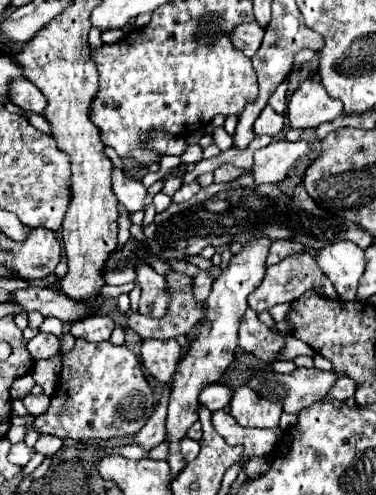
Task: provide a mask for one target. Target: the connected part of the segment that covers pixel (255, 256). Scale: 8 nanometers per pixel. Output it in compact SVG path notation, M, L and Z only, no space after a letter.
M253 241L253 245L243 245L243 251L235 255L227 269L213 281L211 295L207 299L207 313L209 313L209 325L205 325L205 333L197 337L197 345L189 349L189 357L179 363L177 367L177 381L173 381L173 397L169 399L169 415L167 415L167 439L171 441L169 447L169 465L173 475L177 475L183 469L183 457L179 453L179 441L185 437L185 431L189 425L193 425L199 415L199 393L207 383L219 381L219 377L229 367L231 359L237 351L237 321L241 319L241 313L247 309L247 295L257 289L261 283L261 277L265 277L265 253L269 251L269 241Z

